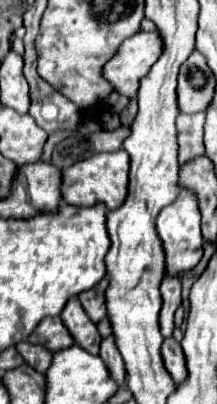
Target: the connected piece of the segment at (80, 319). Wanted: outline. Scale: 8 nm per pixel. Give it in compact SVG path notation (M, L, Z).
M71 298L71 302L67 302L67 306L61 312L61 320L67 326L67 330L73 336L77 346L81 346L83 350L87 350L93 356L99 354L101 336L97 332L97 326L87 318L83 308L79 306L77 298Z

